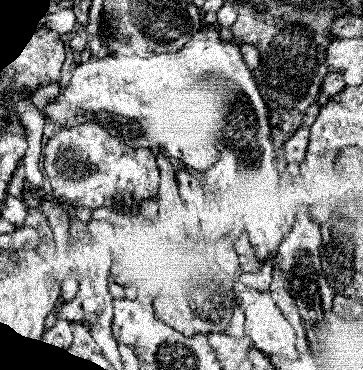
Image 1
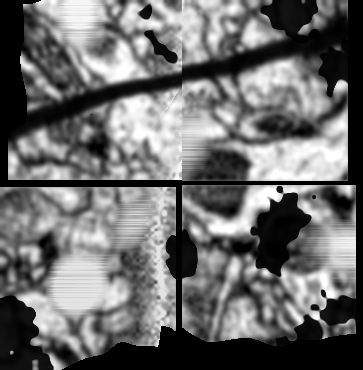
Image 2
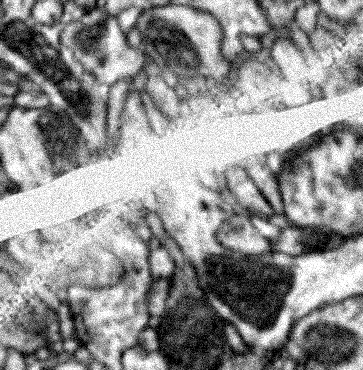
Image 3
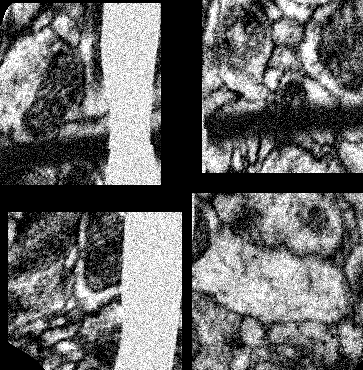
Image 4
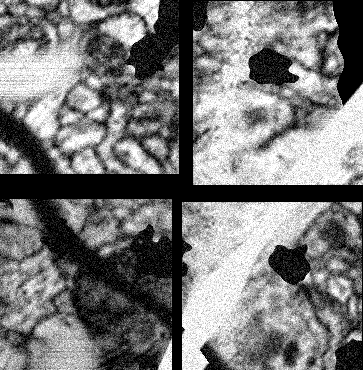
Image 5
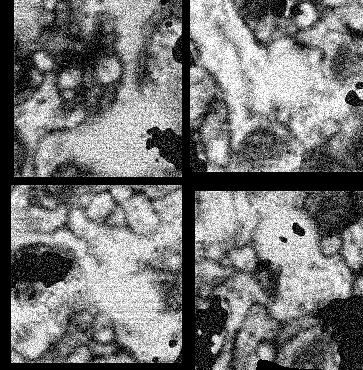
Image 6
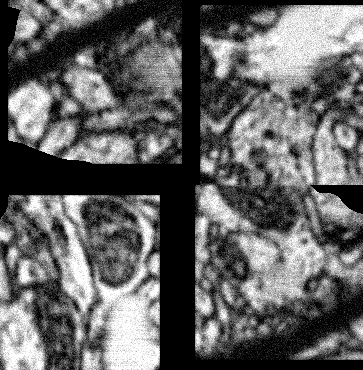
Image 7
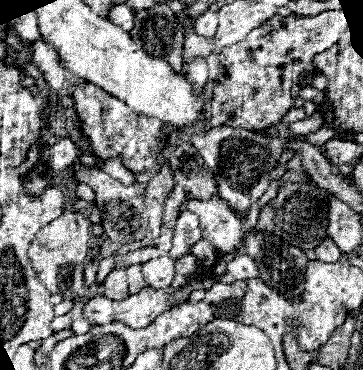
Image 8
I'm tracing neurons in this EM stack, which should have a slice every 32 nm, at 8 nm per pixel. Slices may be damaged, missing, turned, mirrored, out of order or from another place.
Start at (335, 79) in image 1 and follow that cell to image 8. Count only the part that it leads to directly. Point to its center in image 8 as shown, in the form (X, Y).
(327, 250)

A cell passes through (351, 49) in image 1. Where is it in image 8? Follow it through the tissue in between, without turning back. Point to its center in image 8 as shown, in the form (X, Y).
(345, 227)

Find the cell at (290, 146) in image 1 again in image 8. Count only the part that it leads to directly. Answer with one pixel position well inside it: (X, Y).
(241, 266)

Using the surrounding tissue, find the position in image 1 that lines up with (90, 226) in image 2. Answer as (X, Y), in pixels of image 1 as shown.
(339, 127)

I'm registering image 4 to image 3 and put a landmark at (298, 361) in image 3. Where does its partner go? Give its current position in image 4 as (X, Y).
(80, 338)

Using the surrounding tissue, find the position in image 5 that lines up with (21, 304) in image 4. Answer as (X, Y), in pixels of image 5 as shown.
(158, 352)

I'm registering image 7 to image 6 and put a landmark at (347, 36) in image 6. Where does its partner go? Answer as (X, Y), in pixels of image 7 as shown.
(288, 166)

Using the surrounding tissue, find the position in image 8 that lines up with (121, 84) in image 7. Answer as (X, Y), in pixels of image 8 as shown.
(323, 212)

